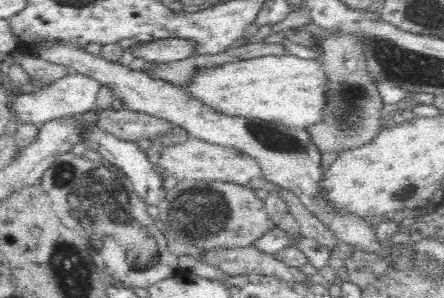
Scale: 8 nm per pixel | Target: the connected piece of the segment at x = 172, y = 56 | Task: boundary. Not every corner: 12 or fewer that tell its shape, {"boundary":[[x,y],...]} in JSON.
{"boundary":[[164,38],[131,48],[146,63],[184,60],[198,52],[196,42]]}

